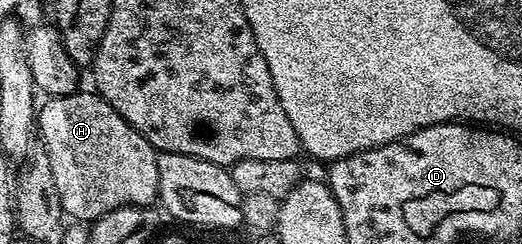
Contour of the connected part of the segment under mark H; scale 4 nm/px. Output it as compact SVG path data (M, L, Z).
M98 93L51 96L37 114L37 128L47 144L46 161L51 163L53 180L68 219L94 223L109 211L123 206L146 207L159 197L159 159L154 146L134 130Z

